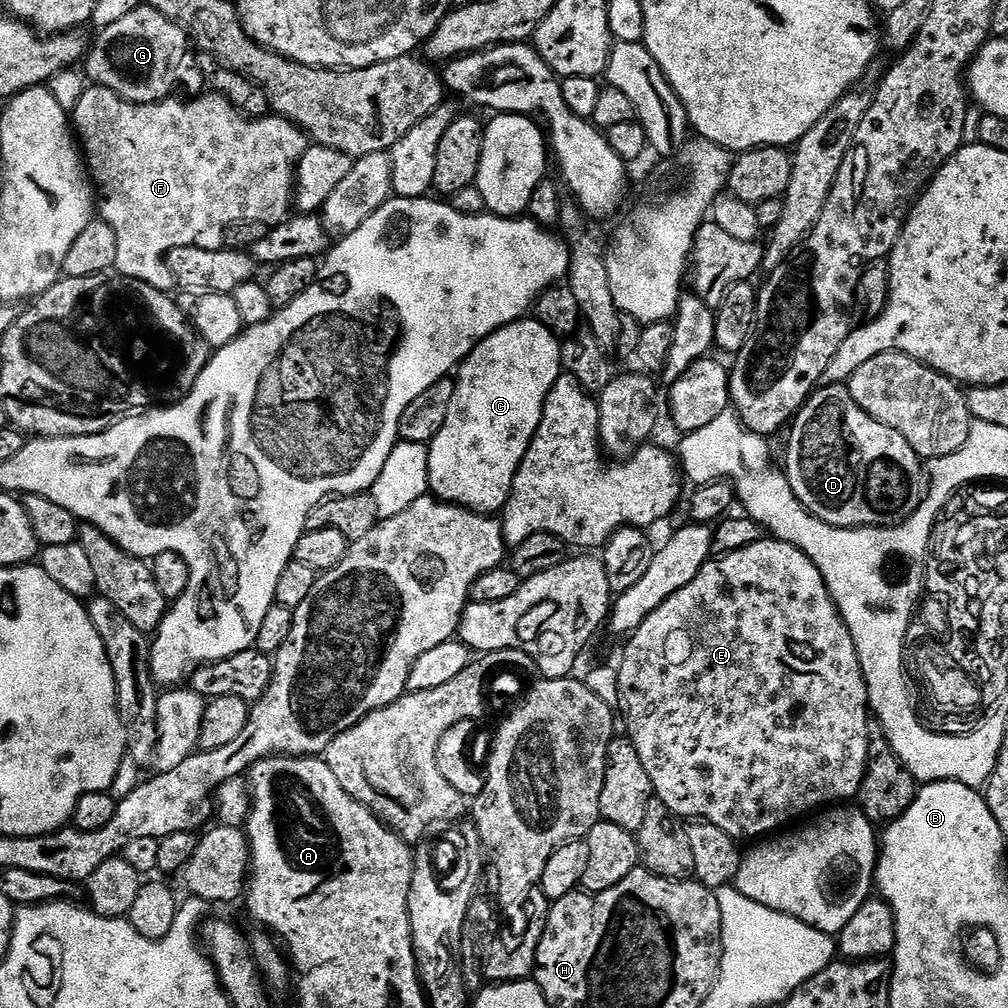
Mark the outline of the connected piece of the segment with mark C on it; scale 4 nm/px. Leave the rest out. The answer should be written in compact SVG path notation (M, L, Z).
M525 318L515 320L512 324L507 324L498 329L494 334L490 334L486 339L477 344L476 349L464 359L464 363L459 365L458 373L455 377L456 389L454 390L454 402L450 402L450 414L446 414L446 422L442 422L442 430L432 439L428 450L428 486L431 495L438 500L443 500L445 504L458 504L462 508L471 508L474 512L485 514L496 514L504 509L506 502L512 493L514 478L522 458L526 458L526 450L530 442L536 437L538 426L542 422L542 410L554 382L562 374L560 363L561 337L546 327L543 322L535 318Z

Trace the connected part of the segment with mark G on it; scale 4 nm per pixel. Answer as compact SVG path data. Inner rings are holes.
M141 6L134 10L134 14L126 14L126 18L120 19L119 22L99 29L97 36L100 37L93 44L91 41L90 51L82 64L87 79L95 87L114 90L123 100L128 100L131 104L153 104L159 100L169 99L173 95L172 87L180 76L180 67L188 56L188 48L190 49L190 37L182 25L166 18L166 14L158 10Z

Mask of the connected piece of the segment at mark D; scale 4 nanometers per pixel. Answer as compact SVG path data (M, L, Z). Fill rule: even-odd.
M847 383L824 384L817 387L816 391L809 396L808 401L800 407L800 411L796 413L791 421L791 428L792 437L788 440L786 475L794 494L800 500L801 506L813 512L822 522L839 528L882 528L900 524L914 515L918 506L922 506L922 502L927 498L930 476L926 471L925 461L921 460L920 455L912 449L910 442L906 442L906 438L902 438L902 434L898 434L898 430L894 430L890 426L878 422L870 414L866 414L866 410L862 410L862 406L858 406L858 402L854 402Z

